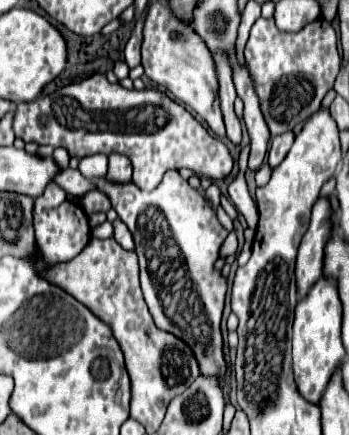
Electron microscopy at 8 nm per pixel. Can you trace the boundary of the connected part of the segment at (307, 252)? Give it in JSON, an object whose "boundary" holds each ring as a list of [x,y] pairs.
{"boundary":[[[326,198],[318,200],[312,208],[312,218],[296,256],[296,286],[298,296],[304,298],[308,290],[322,276],[322,258],[326,238],[330,238],[330,202]]]}

